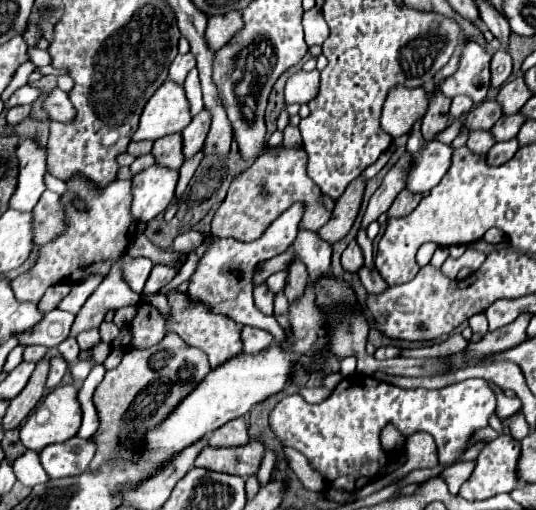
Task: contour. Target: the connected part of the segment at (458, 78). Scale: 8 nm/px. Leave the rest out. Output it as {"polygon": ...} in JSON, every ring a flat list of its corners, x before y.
{"polygon":[[465,40,463,50,459,54,459,66,457,70,439,82,439,90,447,98,455,98,459,94,465,94,473,100,473,104,481,104,489,92,491,86,491,74,489,74,489,60,491,54,487,54,485,48,479,48,479,44]]}

